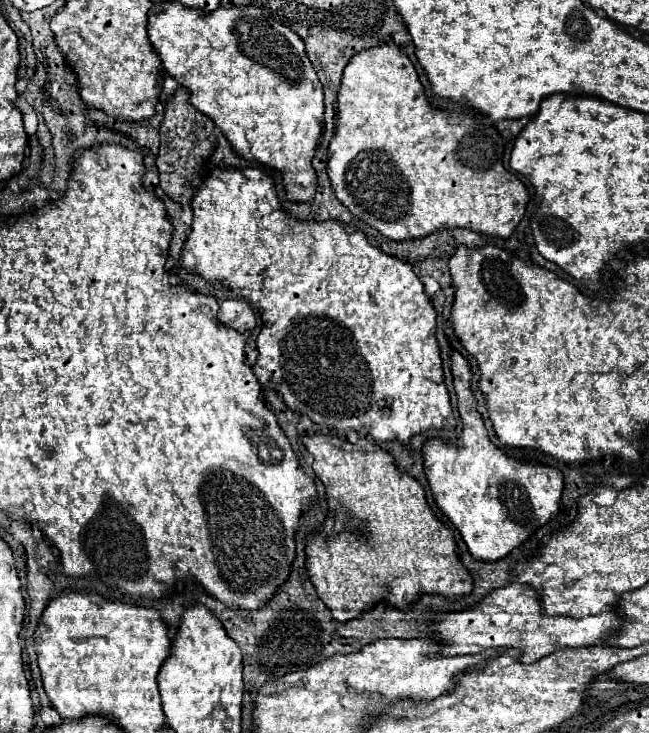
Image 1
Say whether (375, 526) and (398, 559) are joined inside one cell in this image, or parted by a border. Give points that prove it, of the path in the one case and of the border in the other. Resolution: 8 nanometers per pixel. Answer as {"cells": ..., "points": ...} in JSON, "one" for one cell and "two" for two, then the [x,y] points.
{"cells":"one","points":[[377,548]]}

